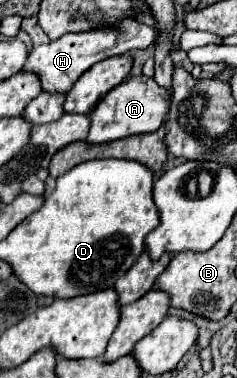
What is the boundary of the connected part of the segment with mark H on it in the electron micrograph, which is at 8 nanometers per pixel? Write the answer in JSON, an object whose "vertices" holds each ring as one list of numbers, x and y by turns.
{"vertices":[[28,17,21,24,21,29,26,31,32,39,32,51,28,53,28,61,22,71,34,73,40,79,42,91,46,93,68,93,70,87,76,83,76,79,88,71,94,63,122,55,132,49,148,49,154,43,156,29,136,21,136,19,124,19,118,29,96,29,88,33,68,33,56,41,50,41,44,31,40,31,36,17]]}

